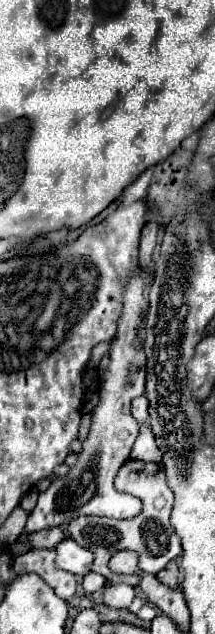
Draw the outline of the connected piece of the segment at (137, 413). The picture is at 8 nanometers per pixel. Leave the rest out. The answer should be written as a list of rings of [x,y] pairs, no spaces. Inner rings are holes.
[[[141,395],[141,397],[137,397],[137,399],[133,401],[133,405],[131,405],[133,417],[135,417],[139,423],[141,423],[141,421],[145,421],[145,419],[149,417],[147,409],[149,409],[149,401],[147,401],[147,395]]]

